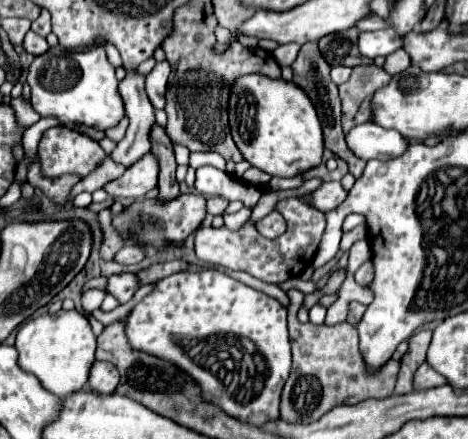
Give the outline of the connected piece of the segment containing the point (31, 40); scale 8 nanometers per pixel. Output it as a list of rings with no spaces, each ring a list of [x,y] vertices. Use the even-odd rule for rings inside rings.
[[[29,31],[29,33],[25,35],[23,49],[25,49],[27,53],[31,53],[31,55],[41,55],[43,51],[49,49],[49,45],[47,45],[47,39],[45,39],[45,37],[41,37],[41,35]]]

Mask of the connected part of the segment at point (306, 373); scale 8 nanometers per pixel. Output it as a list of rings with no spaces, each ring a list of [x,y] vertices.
[[[293,289],[287,291],[287,297],[291,297],[287,311],[289,337],[293,347],[293,367],[281,395],[281,419],[287,419],[289,423],[313,423],[337,405],[357,405],[367,399],[385,399],[393,395],[395,379],[399,373],[399,361],[391,359],[383,367],[383,371],[369,375],[359,353],[357,329],[353,325],[303,325],[297,319],[297,309],[301,307],[303,293]]]

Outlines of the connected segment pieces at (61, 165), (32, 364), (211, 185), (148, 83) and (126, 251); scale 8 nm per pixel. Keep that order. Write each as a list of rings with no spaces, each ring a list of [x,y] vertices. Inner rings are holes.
[[[55,127],[55,131],[45,131],[39,141],[37,155],[47,177],[59,177],[63,173],[79,173],[81,177],[85,177],[105,159],[105,151],[95,139],[67,127]]]
[[[59,311],[55,315],[39,315],[19,327],[15,349],[19,351],[19,365],[33,373],[41,385],[57,395],[71,395],[87,385],[89,371],[95,361],[95,335],[85,315],[79,311]]]
[[[203,165],[197,169],[195,189],[197,189],[197,193],[207,195],[207,197],[219,195],[219,197],[225,197],[229,201],[235,201],[235,199],[243,201],[245,207],[249,207],[249,209],[253,209],[257,205],[259,197],[263,195],[261,187],[247,185],[239,179],[233,179],[229,173],[219,171],[215,167],[209,167],[209,165]]]
[[[161,61],[145,77],[145,91],[147,91],[149,101],[153,103],[155,109],[163,109],[165,107],[165,91],[167,91],[169,71],[171,71],[169,63],[167,61]]]
[[[125,245],[123,251],[115,257],[117,263],[121,265],[139,265],[145,259],[145,249],[141,245]]]

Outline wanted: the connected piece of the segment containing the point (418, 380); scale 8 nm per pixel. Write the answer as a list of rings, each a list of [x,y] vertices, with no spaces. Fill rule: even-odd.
[[[423,363],[417,373],[415,373],[415,389],[431,389],[431,387],[439,387],[439,385],[445,385],[447,379],[443,375],[439,375],[429,363]]]

